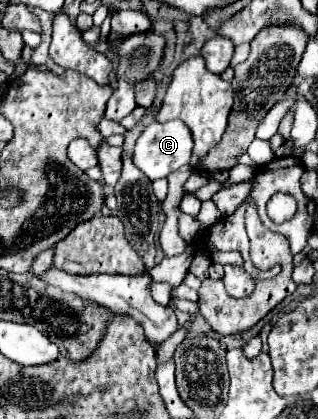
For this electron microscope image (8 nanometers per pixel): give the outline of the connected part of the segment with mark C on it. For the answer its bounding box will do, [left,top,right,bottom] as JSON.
[133,120,193,180]

